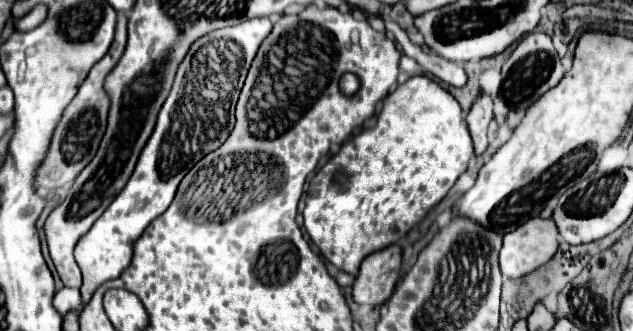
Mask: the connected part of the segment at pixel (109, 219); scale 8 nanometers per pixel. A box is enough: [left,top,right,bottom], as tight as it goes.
[75,18,273,306]

